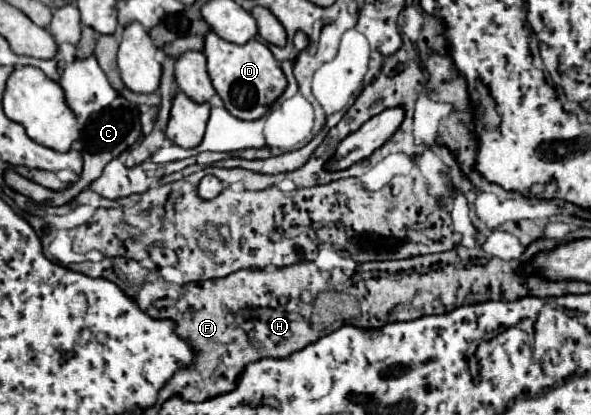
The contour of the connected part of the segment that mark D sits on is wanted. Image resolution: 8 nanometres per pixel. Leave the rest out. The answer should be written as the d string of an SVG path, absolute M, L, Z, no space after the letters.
M210 31L206 35L204 55L208 59L208 75L212 79L216 93L224 101L224 107L238 119L254 121L264 117L270 111L272 103L286 89L286 77L280 69L280 63L274 59L272 51L256 39L250 39L244 45L236 45L224 41L214 31Z

